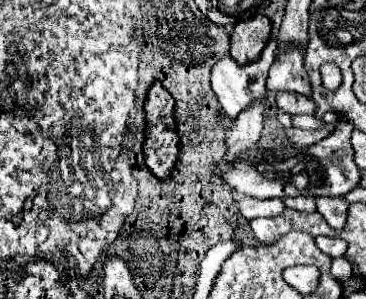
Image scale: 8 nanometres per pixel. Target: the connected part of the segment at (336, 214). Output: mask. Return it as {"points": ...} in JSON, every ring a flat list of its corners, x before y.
{"points":[[318,197,316,199,318,213,330,223,334,229,342,229,346,223,346,201,342,197]]}

